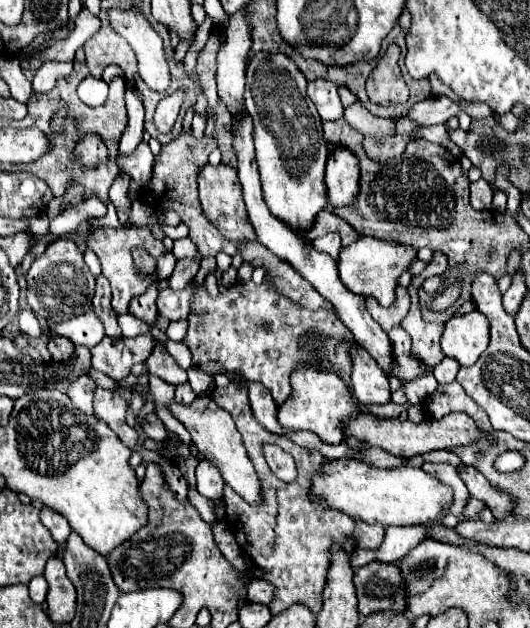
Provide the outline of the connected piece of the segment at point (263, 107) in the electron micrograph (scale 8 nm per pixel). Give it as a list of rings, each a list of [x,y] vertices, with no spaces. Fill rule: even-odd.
[[[259,51],[257,55],[251,57],[249,67],[247,67],[247,89],[245,89],[245,111],[251,115],[253,119],[253,139],[255,139],[255,153],[257,153],[257,165],[259,165],[259,173],[261,173],[261,183],[263,183],[263,195],[265,195],[265,203],[269,205],[269,211],[273,211],[273,215],[277,215],[279,219],[283,219],[293,231],[305,231],[305,227],[309,229],[313,225],[315,215],[325,207],[327,203],[327,189],[325,189],[325,161],[327,161],[327,141],[323,137],[323,127],[321,127],[321,117],[317,115],[317,109],[313,107],[313,101],[307,95],[307,79],[305,75],[301,75],[301,71],[297,71],[297,65],[285,55],[285,53],[273,53],[269,55],[267,51]]]

